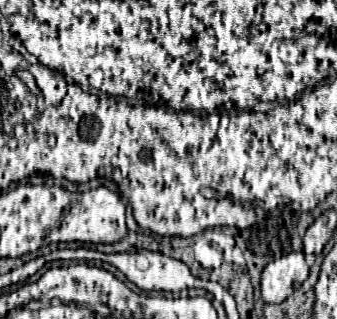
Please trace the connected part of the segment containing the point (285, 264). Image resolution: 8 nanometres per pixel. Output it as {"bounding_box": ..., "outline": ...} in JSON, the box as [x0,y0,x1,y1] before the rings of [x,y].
{"bounding_box":[261,253,309,303],"outline":[[[289,253],[271,261],[261,273],[261,299],[265,303],[283,303],[307,275],[309,265],[303,253]]]}

